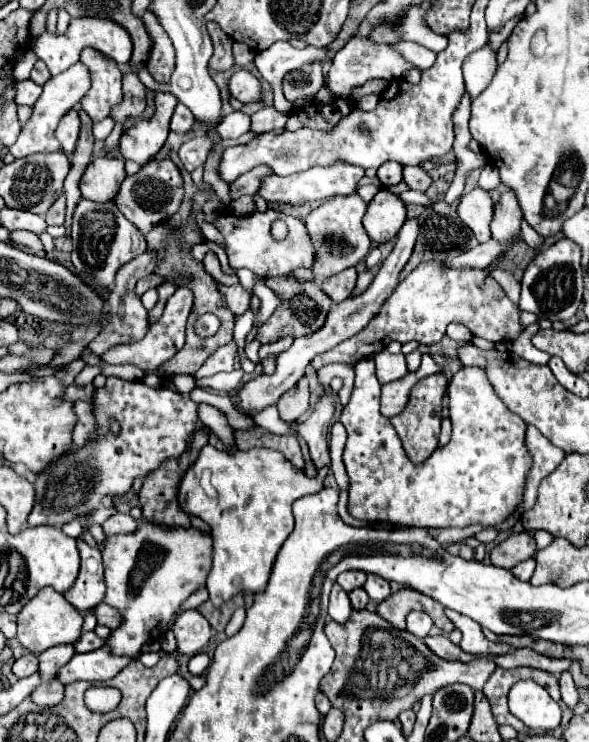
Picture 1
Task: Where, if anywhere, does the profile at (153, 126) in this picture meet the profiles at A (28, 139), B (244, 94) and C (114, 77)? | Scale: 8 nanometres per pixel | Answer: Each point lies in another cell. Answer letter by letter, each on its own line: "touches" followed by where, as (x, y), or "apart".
A: apart
B: apart
C: apart

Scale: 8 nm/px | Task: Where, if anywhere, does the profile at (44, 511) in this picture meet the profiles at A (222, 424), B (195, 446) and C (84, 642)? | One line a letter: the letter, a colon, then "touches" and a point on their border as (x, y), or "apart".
A: touches (198, 414)
B: touches (175, 457)
C: apart

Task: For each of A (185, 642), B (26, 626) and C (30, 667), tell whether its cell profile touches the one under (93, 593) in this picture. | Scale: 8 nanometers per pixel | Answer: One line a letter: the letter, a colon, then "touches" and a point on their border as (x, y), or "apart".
A: apart
B: touches (71, 603)
C: apart

